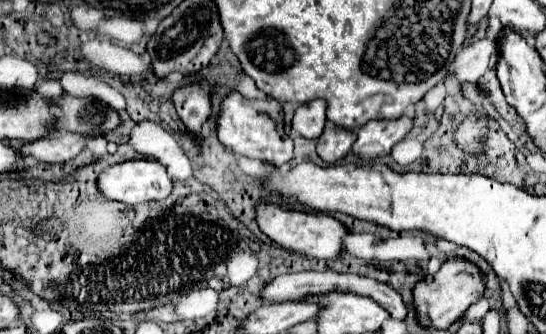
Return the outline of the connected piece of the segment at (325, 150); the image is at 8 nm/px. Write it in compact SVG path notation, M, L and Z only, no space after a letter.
M329 127L317 139L317 155L325 163L333 165L351 151L351 145L355 143L355 139L357 137L353 131L343 131L341 127Z

